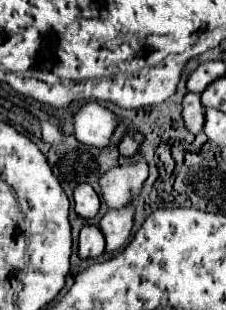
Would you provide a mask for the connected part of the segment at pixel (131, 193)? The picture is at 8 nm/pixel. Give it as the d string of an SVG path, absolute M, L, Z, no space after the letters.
M146 161L112 167L100 179L102 197L108 203L108 207L120 209L120 207L128 205L140 193L146 177L148 177L148 163Z

